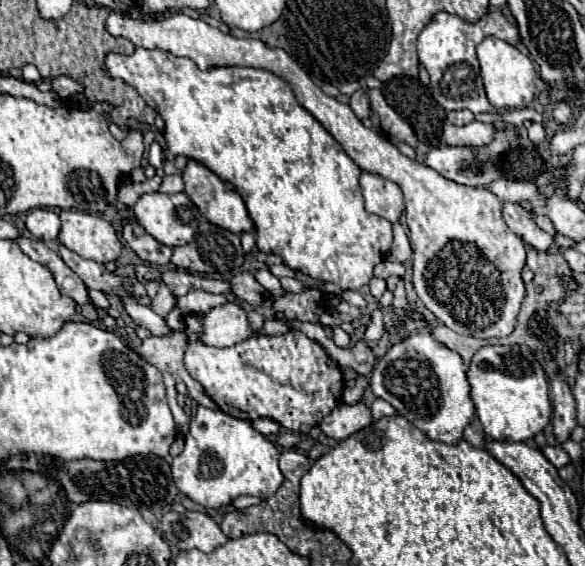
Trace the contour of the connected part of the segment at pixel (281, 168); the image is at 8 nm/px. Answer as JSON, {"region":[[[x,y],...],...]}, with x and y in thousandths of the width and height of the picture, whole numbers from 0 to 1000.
{"region":[[[234,83],[227,97],[186,94],[179,122],[190,136],[207,136],[234,157],[251,186],[268,186],[265,193],[282,214],[289,277],[316,274],[320,281],[333,281],[405,330],[436,398],[443,443],[477,451],[497,475],[573,500],[583,511],[617,511],[634,496],[638,472],[658,458],[672,429],[668,394],[624,373],[614,334],[617,299],[566,235],[508,182],[497,154],[480,136],[426,118],[344,125],[326,104],[296,101],[272,87],[251,90],[244,83]]]}

